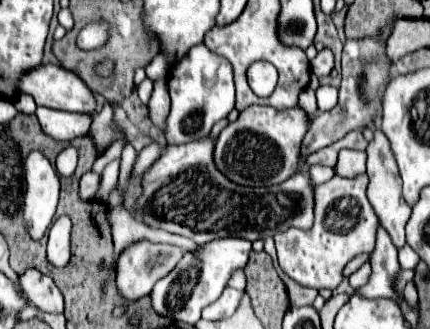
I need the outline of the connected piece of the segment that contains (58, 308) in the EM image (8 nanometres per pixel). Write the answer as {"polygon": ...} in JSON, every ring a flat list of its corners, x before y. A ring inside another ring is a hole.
{"polygon":[[26,271,20,275,20,285,26,291,26,297,42,311,42,313,64,313,64,299,60,289,48,275,40,271]]}

